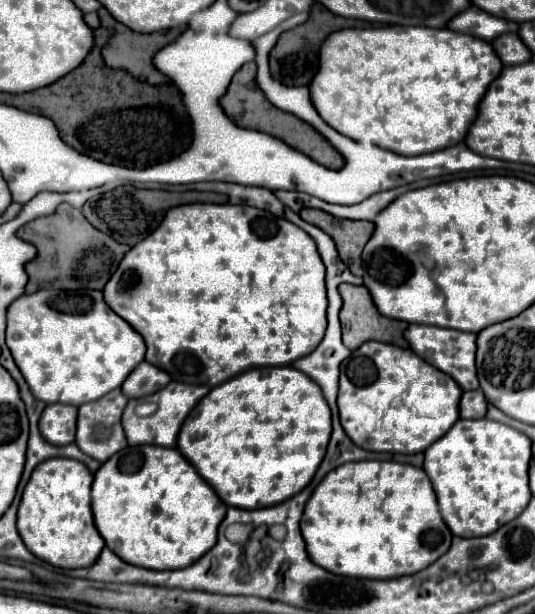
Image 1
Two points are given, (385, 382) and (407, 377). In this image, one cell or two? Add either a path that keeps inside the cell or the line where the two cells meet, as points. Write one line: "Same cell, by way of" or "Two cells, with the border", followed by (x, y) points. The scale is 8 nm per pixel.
Same cell, by way of (398, 389)

